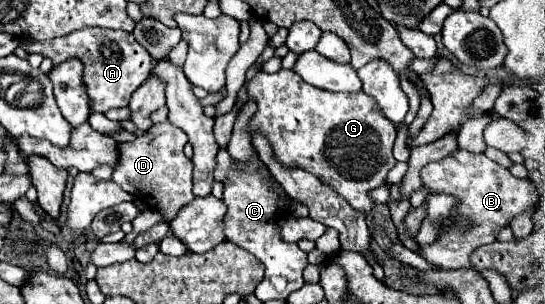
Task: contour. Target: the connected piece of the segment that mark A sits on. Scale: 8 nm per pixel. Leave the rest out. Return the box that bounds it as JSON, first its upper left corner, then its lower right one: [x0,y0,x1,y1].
[20,27,154,113]

